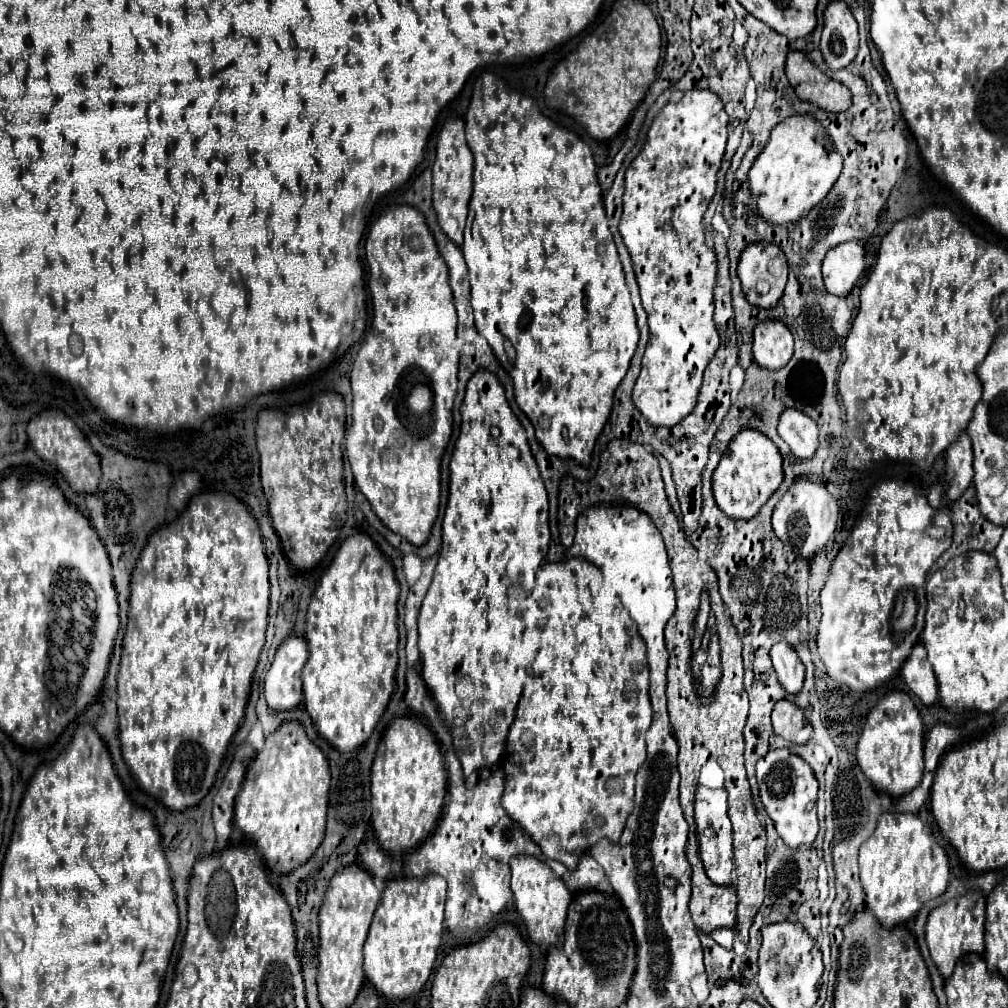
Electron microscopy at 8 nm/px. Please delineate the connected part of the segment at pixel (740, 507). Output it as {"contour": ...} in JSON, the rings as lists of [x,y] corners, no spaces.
{"contour":[[[757,429],[739,431],[725,449],[715,473],[713,495],[717,507],[733,519],[751,519],[783,481],[783,457],[777,445]]]}

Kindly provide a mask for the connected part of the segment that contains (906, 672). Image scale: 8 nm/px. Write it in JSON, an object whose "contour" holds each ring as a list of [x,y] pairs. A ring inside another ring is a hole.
{"contour":[[[915,645],[911,651],[911,657],[905,661],[903,669],[903,679],[907,683],[907,687],[925,703],[925,705],[933,705],[939,699],[937,693],[937,679],[931,671],[931,665],[927,661],[927,651],[923,649],[923,645]]]}

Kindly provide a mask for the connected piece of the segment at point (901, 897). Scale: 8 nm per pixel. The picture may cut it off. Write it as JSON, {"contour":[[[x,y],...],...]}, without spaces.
{"contour":[[[883,813],[873,837],[859,849],[859,867],[865,907],[889,929],[913,921],[923,903],[943,895],[949,883],[947,853],[915,813]]]}

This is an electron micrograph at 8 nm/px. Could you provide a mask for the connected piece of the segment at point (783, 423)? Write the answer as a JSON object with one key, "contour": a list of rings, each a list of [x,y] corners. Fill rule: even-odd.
{"contour":[[[785,407],[785,411],[779,415],[777,429],[783,441],[789,443],[791,453],[797,457],[797,461],[809,461],[815,455],[815,449],[819,445],[819,427],[801,409]]]}

